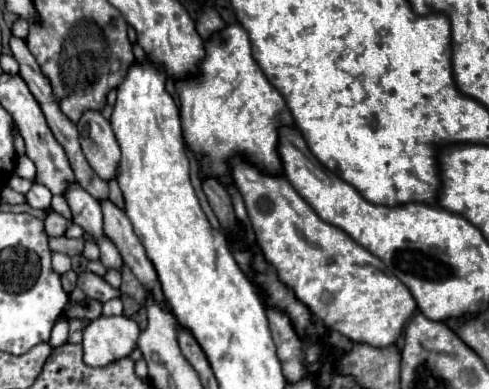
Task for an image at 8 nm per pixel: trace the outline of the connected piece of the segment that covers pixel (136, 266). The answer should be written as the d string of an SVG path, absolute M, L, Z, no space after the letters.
M105 198L105 202L101 202L101 210L103 210L103 232L117 246L123 262L141 280L143 288L153 292L155 298L161 300L165 308L169 308L167 300L165 300L165 296L161 292L161 284L157 280L157 272L155 272L151 260L145 256L143 244L135 236L133 226L131 226L125 210L119 208L117 204L113 204L109 198Z

